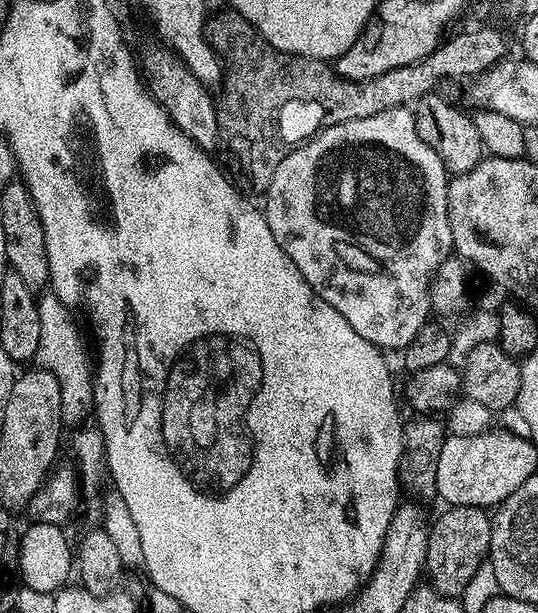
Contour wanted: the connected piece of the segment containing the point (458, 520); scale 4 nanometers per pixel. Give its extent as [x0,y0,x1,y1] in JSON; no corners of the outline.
[425,505,492,597]

